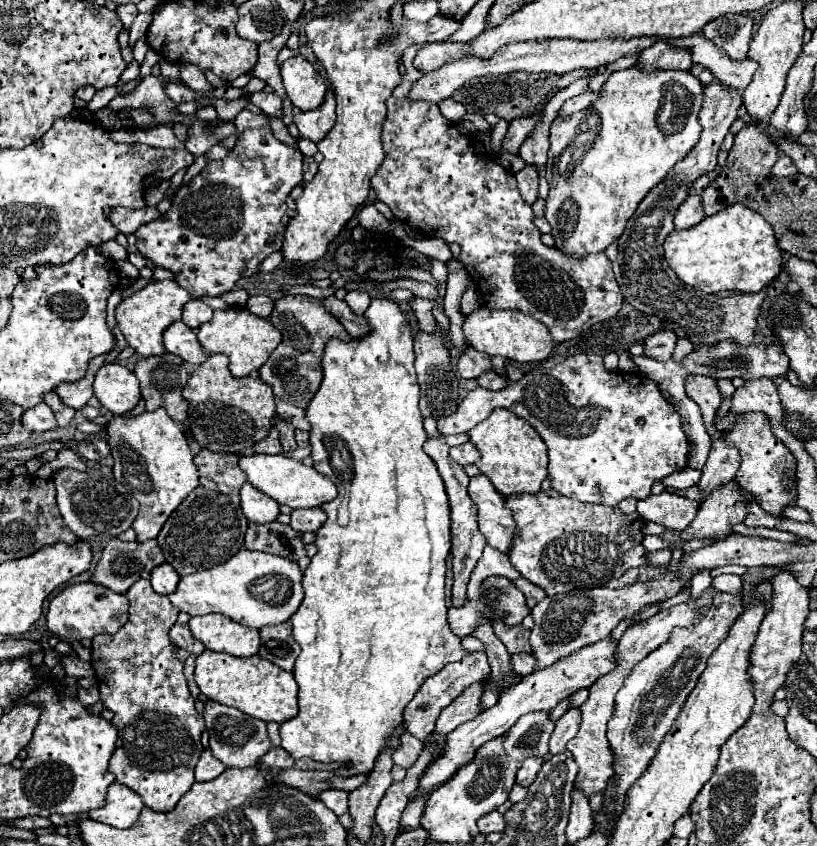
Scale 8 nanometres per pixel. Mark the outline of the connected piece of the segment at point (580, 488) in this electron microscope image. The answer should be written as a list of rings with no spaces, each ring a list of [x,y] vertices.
[[[582,352],[566,358],[554,368],[536,368],[522,380],[510,382],[508,388],[500,392],[474,388],[452,414],[438,420],[438,430],[446,436],[468,432],[478,422],[486,420],[494,408],[512,410],[532,424],[532,428],[548,446],[548,474],[552,478],[552,488],[578,502],[616,506],[620,500],[630,496],[646,498],[650,496],[654,482],[660,482],[668,474],[688,466],[690,442],[682,430],[680,414],[672,408],[672,404],[668,404],[668,400],[664,400],[656,388],[656,382],[648,380],[644,374],[608,372],[602,364],[602,358],[596,354]]]

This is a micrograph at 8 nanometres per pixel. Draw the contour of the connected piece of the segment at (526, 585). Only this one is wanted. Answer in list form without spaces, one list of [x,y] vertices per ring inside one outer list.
[[[525,578],[514,580],[513,583],[525,595],[527,605],[530,609],[532,609],[538,601],[546,597],[546,593],[542,588],[532,584]]]

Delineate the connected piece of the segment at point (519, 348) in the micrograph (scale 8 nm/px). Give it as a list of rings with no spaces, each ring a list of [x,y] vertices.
[[[482,306],[480,310],[466,316],[462,332],[472,348],[486,352],[488,356],[504,356],[516,362],[542,362],[550,358],[556,348],[556,342],[542,322],[532,320],[530,316],[524,316],[516,310],[492,310]]]

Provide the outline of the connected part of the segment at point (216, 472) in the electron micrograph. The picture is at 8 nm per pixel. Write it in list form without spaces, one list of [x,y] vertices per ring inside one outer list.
[[[206,448],[194,456],[200,484],[192,494],[188,494],[180,508],[172,512],[156,538],[166,562],[174,566],[180,576],[224,564],[244,546],[248,520],[240,508],[240,488],[246,482],[246,474],[240,470],[238,460],[240,454],[212,452]]]

